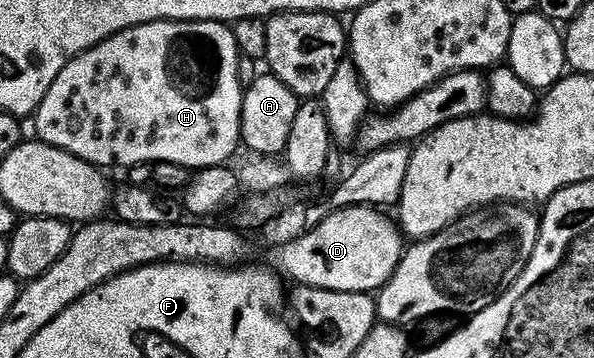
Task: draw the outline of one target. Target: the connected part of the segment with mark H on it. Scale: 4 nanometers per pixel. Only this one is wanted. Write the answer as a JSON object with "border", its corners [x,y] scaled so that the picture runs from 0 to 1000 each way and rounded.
{"border":[[[256,56],[246,67],[229,67],[219,78],[200,84],[173,117],[140,140],[126,162],[120,162],[93,207],[93,229],[79,240],[79,263],[72,263],[72,285],[66,285],[59,316],[62,332],[61,388],[76,402],[93,408],[99,419],[113,419],[150,458],[162,458],[172,475],[202,469],[212,475],[224,458],[254,455],[273,447],[281,455],[305,458],[320,475],[350,475],[377,461],[379,447],[397,413],[402,413],[406,385],[406,271],[409,249],[397,215],[397,173],[401,162],[391,75],[369,56]]]}

